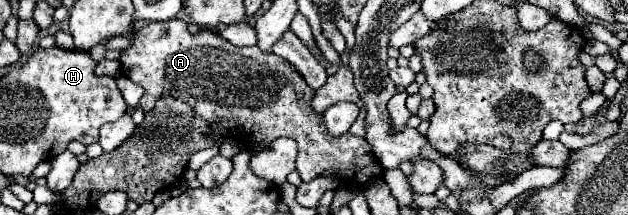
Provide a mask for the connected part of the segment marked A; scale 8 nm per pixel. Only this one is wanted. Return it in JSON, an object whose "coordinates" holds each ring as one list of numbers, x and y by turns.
{"coordinates":[[173,18,167,22,151,22,143,26,135,36,133,46,123,52,121,64,127,76,135,84,143,86,145,90,145,106,141,106,143,112,149,112,163,94,165,96,171,94,187,102,193,108,193,112,199,114,207,124,213,124,219,120,233,120,237,134,243,138,249,138,251,142,267,146,279,136,293,138,299,144,297,172,301,174,303,182,313,180,315,176,323,174,329,168,337,168,341,178,345,178,345,182,353,182,359,176,359,185,365,186,367,182,381,176,383,172,381,166,373,158,371,146,363,138,357,138,353,134,343,134,343,136,333,138,331,134,327,134,323,118,311,108,311,98,315,90,307,86,307,82,295,70,295,66,283,62,283,58,279,58,273,52,263,54,263,50,259,50,257,46,251,46,251,48,233,46,221,34,213,30,199,30,197,34,191,36,191,32,187,30,187,24,183,20]]}

